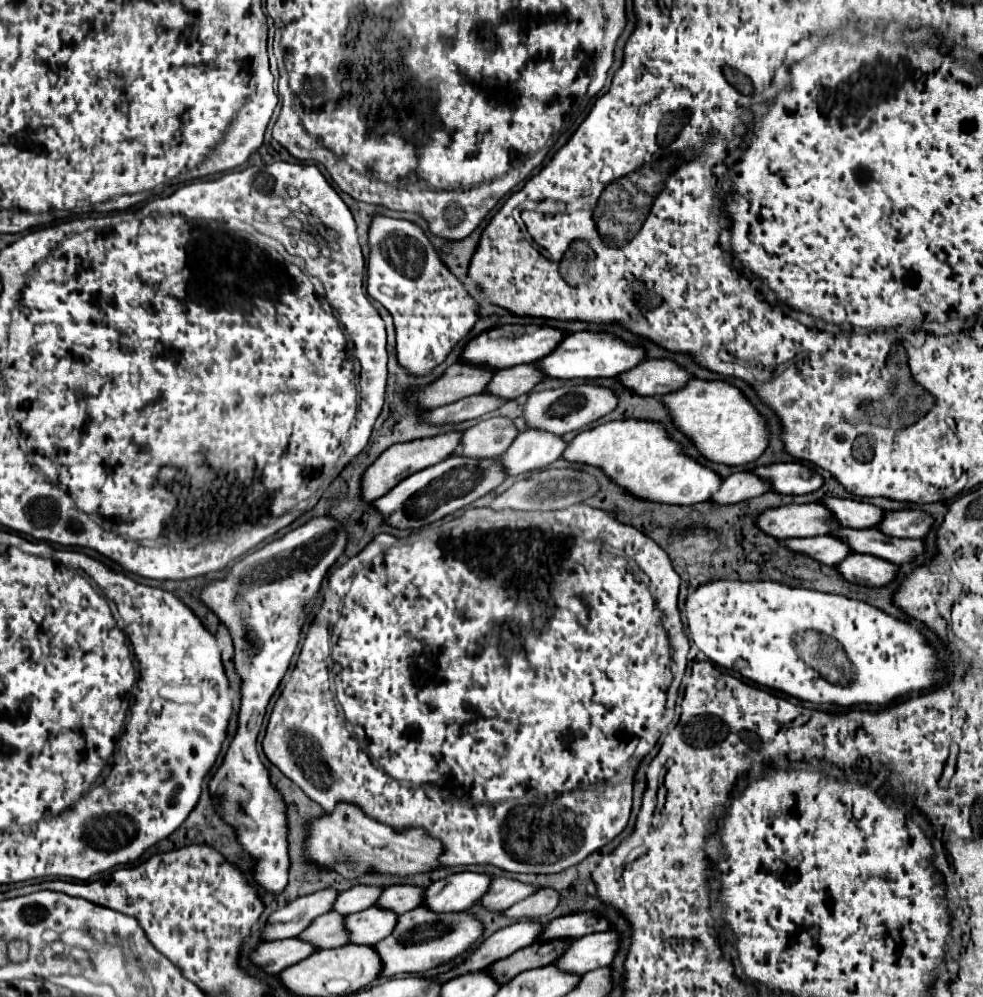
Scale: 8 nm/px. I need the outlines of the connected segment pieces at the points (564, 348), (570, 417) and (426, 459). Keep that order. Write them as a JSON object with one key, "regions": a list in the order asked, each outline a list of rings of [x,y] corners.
{"regions":[[[[575,333],[565,337],[549,355],[535,361],[533,365],[547,379],[599,379],[599,377],[615,377],[627,369],[633,369],[643,361],[643,349],[631,347],[625,341],[607,335],[607,333]]],[[[565,385],[553,391],[541,391],[541,393],[529,393],[527,403],[523,407],[523,417],[529,429],[549,431],[553,435],[565,435],[569,431],[577,431],[609,411],[613,411],[617,405],[615,393],[611,389],[599,387],[599,385]]],[[[445,433],[439,437],[419,439],[419,441],[409,441],[409,443],[399,443],[389,447],[385,453],[381,453],[381,457],[371,467],[365,469],[365,475],[361,477],[361,499],[373,503],[375,499],[383,497],[387,491],[391,491],[405,477],[447,459],[449,453],[453,453],[453,445],[457,445],[457,437],[461,437],[461,433]]]]}

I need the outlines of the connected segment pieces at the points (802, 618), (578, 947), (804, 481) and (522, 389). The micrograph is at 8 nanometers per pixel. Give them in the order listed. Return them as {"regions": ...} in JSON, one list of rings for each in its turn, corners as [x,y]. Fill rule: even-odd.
{"regions":[[[[717,579],[709,583],[701,583],[693,593],[689,593],[685,603],[687,613],[687,631],[691,641],[717,665],[725,669],[739,671],[743,677],[765,685],[769,689],[783,691],[791,697],[811,703],[833,703],[841,707],[851,707],[859,703],[869,705],[889,705],[899,695],[921,691],[939,683],[943,679],[943,671],[937,667],[935,651],[927,645],[925,637],[913,627],[911,621],[899,621],[881,609],[875,609],[863,601],[853,601],[843,595],[829,595],[801,587],[789,587],[777,581],[731,581]],[[801,631],[819,631],[833,639],[837,639],[847,659],[853,667],[853,681],[849,685],[837,685],[825,681],[817,671],[805,667],[805,661],[797,655],[797,651],[789,651],[789,643],[793,643],[795,635]]],[[[605,931],[605,933],[591,933],[581,939],[575,939],[561,957],[555,959],[555,967],[565,973],[579,973],[585,975],[597,967],[607,967],[617,951],[619,933]]],[[[773,463],[755,467],[753,473],[771,485],[771,491],[785,495],[805,495],[823,485],[821,475],[801,463]]],[[[517,365],[507,371],[495,371],[485,387],[485,393],[511,401],[517,399],[519,395],[527,395],[539,381],[541,377],[533,373],[533,365]]]]}

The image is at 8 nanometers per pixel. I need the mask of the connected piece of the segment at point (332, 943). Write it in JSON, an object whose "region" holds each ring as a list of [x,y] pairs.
{"region":[[[325,913],[317,917],[297,939],[313,945],[315,949],[331,949],[345,945],[345,927],[343,927],[343,915],[339,913]]]}

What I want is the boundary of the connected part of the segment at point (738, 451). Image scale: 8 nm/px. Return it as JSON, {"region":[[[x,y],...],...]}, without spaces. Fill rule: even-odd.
{"region":[[[691,379],[689,385],[661,397],[673,425],[695,445],[701,457],[721,465],[745,465],[755,461],[767,447],[767,425],[743,393],[727,381]]]}

